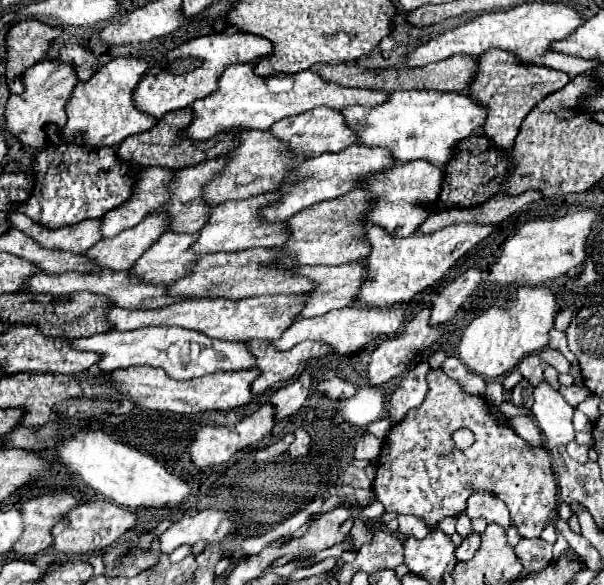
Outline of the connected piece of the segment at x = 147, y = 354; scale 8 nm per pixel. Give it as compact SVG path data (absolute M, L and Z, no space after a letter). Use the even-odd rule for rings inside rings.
M140 328L132 332L110 330L106 334L94 334L90 338L80 338L70 342L78 350L92 350L100 354L98 366L104 372L130 368L130 366L152 366L162 368L168 376L176 380L200 378L218 370L250 370L256 366L256 358L244 342L224 342L212 340L202 332L186 328Z

